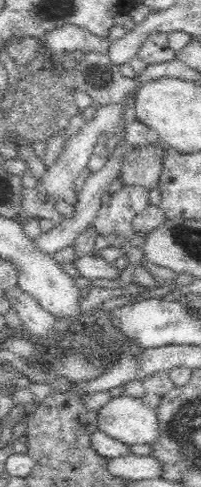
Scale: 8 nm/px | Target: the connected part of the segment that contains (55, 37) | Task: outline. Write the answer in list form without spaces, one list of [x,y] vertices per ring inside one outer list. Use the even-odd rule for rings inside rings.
[[[72,24],[63,25],[50,32],[44,41],[48,44],[50,51],[63,55],[71,53],[71,51],[105,53],[112,43],[109,39],[96,37],[93,33]]]

